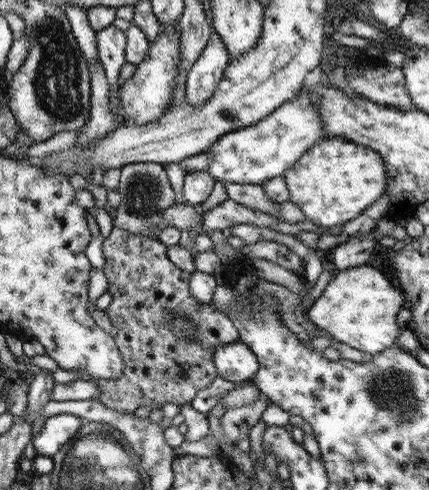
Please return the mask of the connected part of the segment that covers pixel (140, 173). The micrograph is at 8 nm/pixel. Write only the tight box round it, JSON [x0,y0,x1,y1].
[112,162,180,246]

